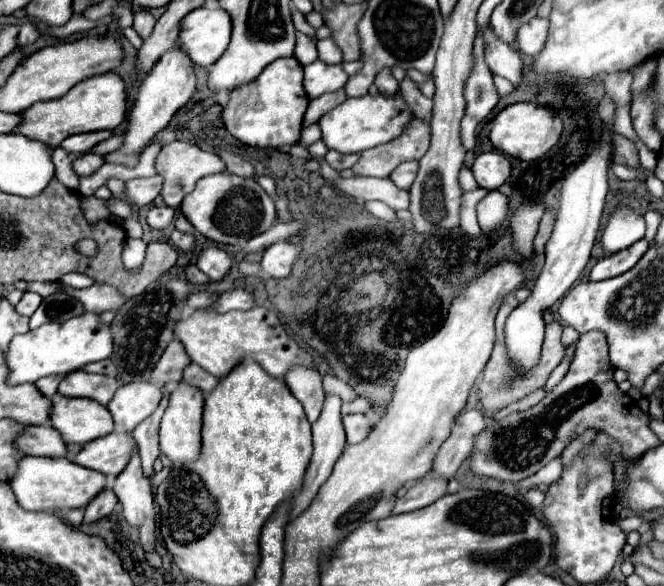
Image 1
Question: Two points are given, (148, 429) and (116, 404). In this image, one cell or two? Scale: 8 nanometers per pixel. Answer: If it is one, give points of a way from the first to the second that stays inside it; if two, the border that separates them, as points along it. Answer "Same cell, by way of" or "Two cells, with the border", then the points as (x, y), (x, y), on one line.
Two cells, with the border (131, 433), (143, 420), (146, 420), (157, 409), (157, 406), (160, 402), (160, 397), (162, 397), (160, 385)

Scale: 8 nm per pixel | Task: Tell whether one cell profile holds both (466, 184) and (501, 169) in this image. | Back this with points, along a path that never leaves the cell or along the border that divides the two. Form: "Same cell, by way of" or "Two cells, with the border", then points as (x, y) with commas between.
Two cells, with the border (470, 165), (475, 180), (477, 181), (478, 187)

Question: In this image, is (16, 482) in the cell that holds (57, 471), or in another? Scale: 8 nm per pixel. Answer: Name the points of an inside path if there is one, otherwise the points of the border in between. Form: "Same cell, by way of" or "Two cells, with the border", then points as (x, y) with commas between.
Same cell, by way of (36, 475)

